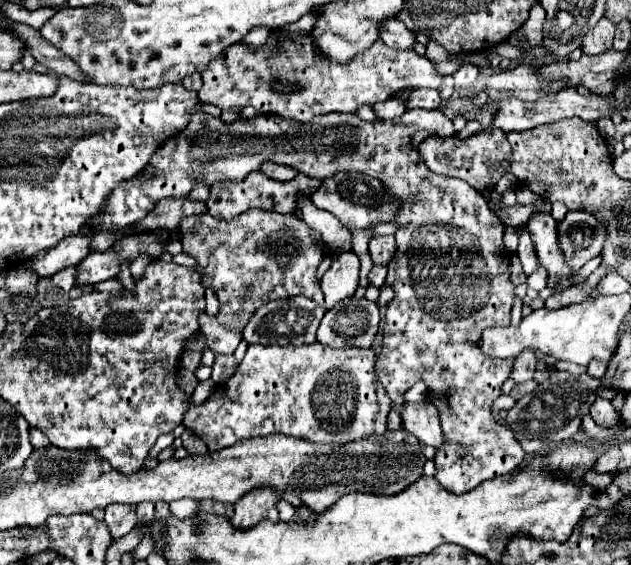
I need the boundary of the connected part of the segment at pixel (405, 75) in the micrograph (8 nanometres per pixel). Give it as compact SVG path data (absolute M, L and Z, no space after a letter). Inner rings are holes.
M269 32L269 38L259 50L251 50L247 44L235 44L229 46L219 54L219 58L211 60L207 70L201 74L203 86L199 90L199 100L209 102L221 110L241 110L245 106L257 106L257 110L265 116L279 116L279 118L291 118L297 122L311 122L315 116L323 116L329 112L339 114L355 114L359 106L367 104L373 106L377 102L389 100L393 96L399 96L405 88L435 88L441 90L443 74L437 72L435 64L427 60L425 56L419 56L415 50L391 50L381 40L369 46L367 52L357 54L351 62L335 62L319 52L315 46L311 32L303 32L299 36L289 36L287 32ZM275 84L293 84L299 86L299 90L283 94L277 92Z

